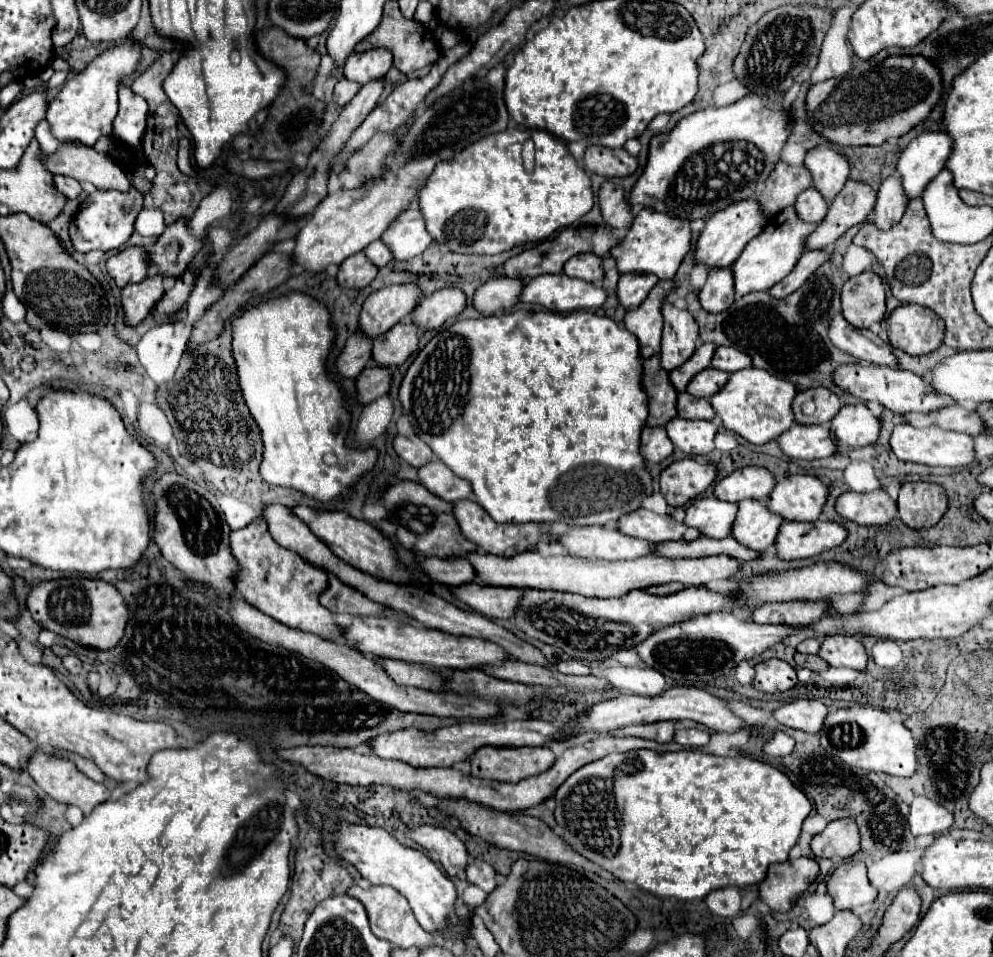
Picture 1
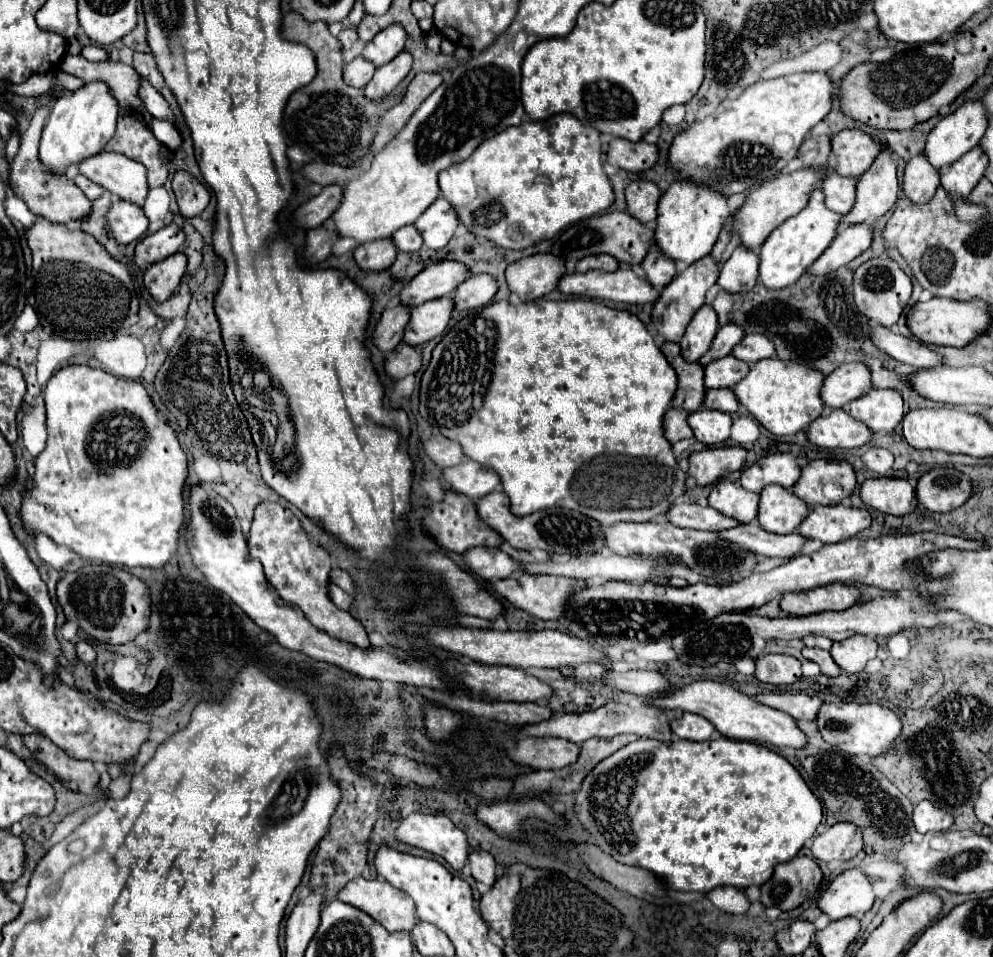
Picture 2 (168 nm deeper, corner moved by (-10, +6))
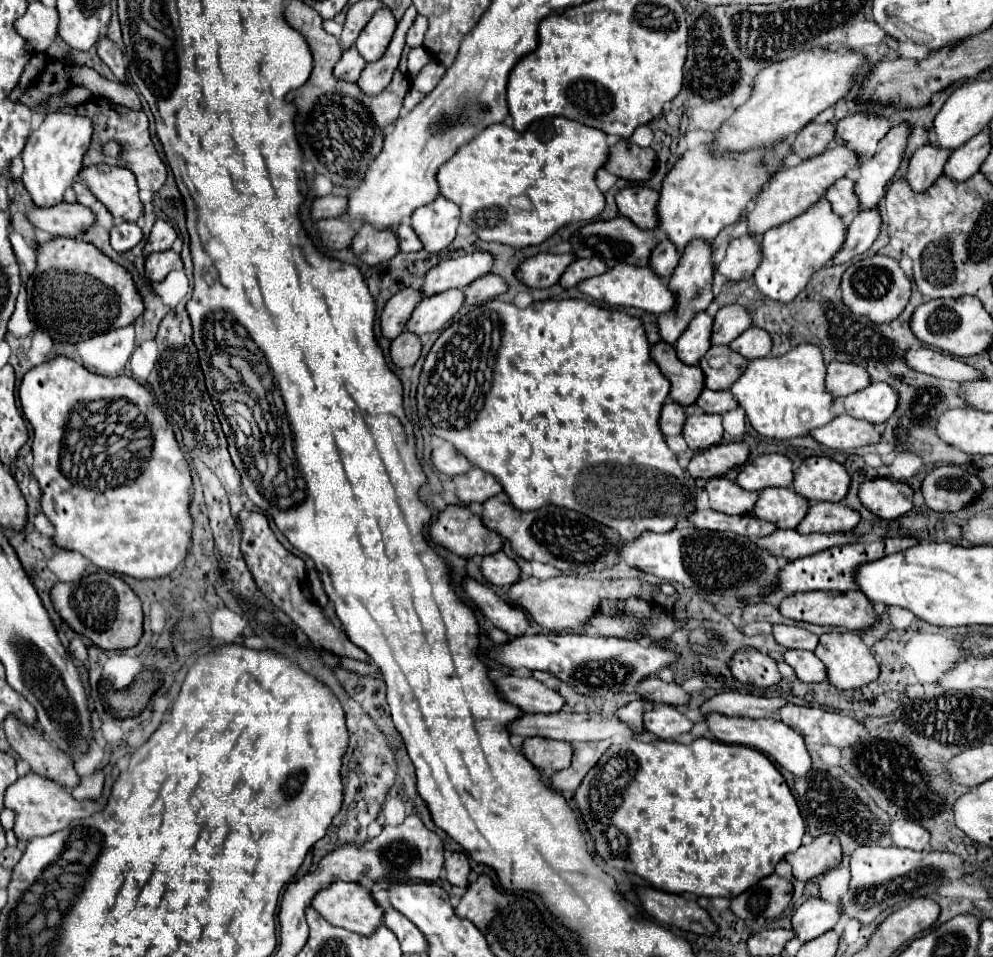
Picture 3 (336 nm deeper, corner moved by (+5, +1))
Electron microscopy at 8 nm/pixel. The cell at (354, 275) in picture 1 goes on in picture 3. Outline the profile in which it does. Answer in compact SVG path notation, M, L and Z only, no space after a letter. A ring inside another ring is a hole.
M368 225L356 233L350 249L368 267L384 263L398 253L396 235L392 229L368 229Z

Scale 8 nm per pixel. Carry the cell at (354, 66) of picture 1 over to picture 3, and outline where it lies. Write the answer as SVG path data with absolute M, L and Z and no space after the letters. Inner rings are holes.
M388 7L374 13L374 17L370 19L370 23L356 41L356 49L364 57L364 61L372 63L384 55L394 35L394 29L396 29L396 19Z

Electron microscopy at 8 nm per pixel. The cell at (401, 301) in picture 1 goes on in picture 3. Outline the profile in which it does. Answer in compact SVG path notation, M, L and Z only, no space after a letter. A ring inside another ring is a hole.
M480 251L458 259L440 261L424 275L424 281L418 289L420 293L424 293L424 297L432 297L448 289L464 289L476 277L482 277L484 273L488 273L490 265L492 265L492 255L480 253Z

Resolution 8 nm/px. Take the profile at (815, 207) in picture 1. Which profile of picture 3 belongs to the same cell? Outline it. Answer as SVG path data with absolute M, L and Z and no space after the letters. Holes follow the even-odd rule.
M840 179L832 187L826 189L824 197L832 205L832 211L836 215L842 217L842 215L858 209L858 201L856 201L856 195L852 193L852 189L854 189L854 181L850 181L850 179Z

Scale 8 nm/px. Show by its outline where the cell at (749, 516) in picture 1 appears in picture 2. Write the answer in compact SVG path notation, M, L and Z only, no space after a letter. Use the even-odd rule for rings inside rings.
M767 486L761 490L761 502L759 502L759 524L767 532L777 534L789 534L799 528L799 524L805 520L809 512L809 506L803 504L791 490L785 490L783 486Z

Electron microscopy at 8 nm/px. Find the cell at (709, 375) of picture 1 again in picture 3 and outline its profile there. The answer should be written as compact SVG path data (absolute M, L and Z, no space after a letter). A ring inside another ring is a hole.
M726 345L710 347L710 351L700 359L700 369L704 371L706 389L710 391L730 389L732 383L744 373L746 365L748 361L738 353L732 353L732 349L728 349Z

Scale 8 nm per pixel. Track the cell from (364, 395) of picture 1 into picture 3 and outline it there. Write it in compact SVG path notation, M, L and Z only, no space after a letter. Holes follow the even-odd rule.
M404 331L400 337L396 337L390 345L390 359L396 367L412 367L420 357L422 343L416 335Z

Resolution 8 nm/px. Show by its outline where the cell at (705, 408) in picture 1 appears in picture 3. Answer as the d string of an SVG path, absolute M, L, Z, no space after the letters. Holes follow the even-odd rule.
M704 389L700 393L696 405L704 413L718 413L718 415L722 415L722 413L738 407L738 403L736 403L736 399L732 397L730 391L708 391L708 389Z

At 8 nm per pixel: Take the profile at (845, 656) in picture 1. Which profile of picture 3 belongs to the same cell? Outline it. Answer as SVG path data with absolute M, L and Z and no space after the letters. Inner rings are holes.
M828 633L820 637L814 655L826 665L828 679L838 689L856 689L880 673L876 659L854 633Z

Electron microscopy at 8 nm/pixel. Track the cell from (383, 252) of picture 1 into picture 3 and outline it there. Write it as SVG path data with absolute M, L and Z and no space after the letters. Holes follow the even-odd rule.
M400 223L400 225L396 227L396 237L398 237L400 251L420 251L420 249L422 249L420 239L416 237L414 229L412 229L408 223Z

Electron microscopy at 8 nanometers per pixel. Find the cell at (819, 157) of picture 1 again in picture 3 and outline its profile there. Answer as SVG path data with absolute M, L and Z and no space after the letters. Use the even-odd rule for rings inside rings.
M850 115L838 121L834 143L844 145L858 159L864 159L866 155L874 155L878 141L890 131L890 123L884 117L876 115Z

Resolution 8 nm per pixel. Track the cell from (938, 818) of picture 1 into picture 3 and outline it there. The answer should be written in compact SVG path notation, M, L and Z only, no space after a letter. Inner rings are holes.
M898 819L890 825L890 835L892 835L892 841L896 847L908 847L908 849L916 849L916 851L922 851L928 847L928 841L930 841L930 833L914 823L914 821L908 821L908 819Z

